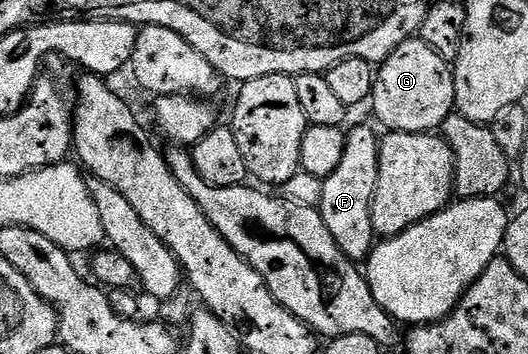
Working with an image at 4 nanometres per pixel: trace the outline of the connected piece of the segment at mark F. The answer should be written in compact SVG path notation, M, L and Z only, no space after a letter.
M355 126L352 130L348 129L346 135L345 156L341 156L341 164L333 168L331 175L323 179L321 200L317 204L317 209L321 220L325 220L325 228L329 228L337 248L345 252L350 262L363 264L377 245L371 215L371 197L377 188L381 138L367 126Z

